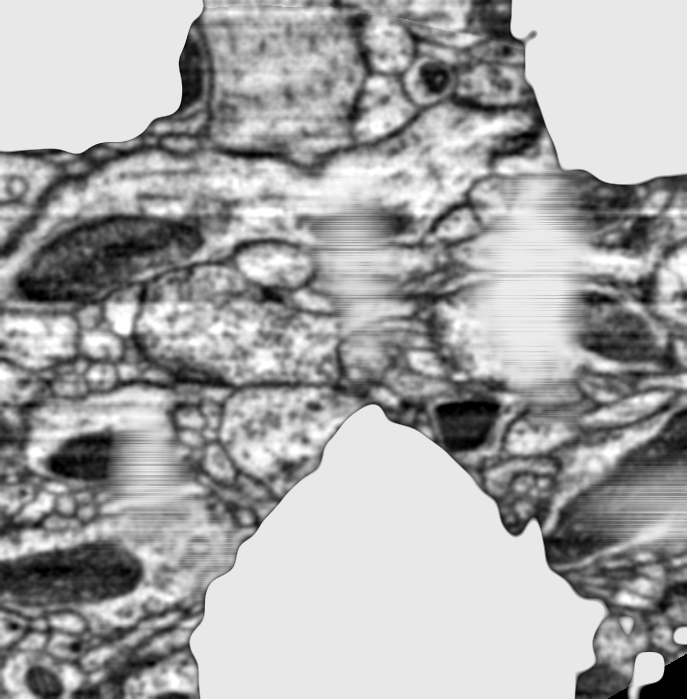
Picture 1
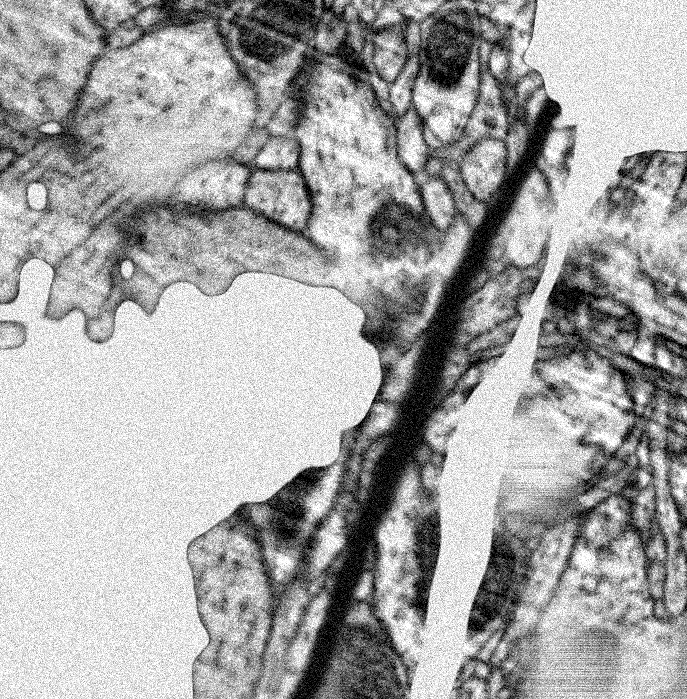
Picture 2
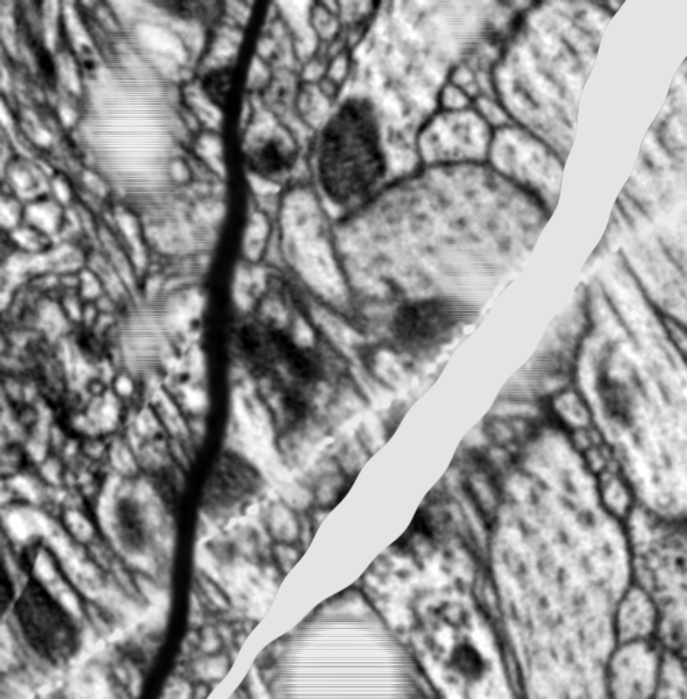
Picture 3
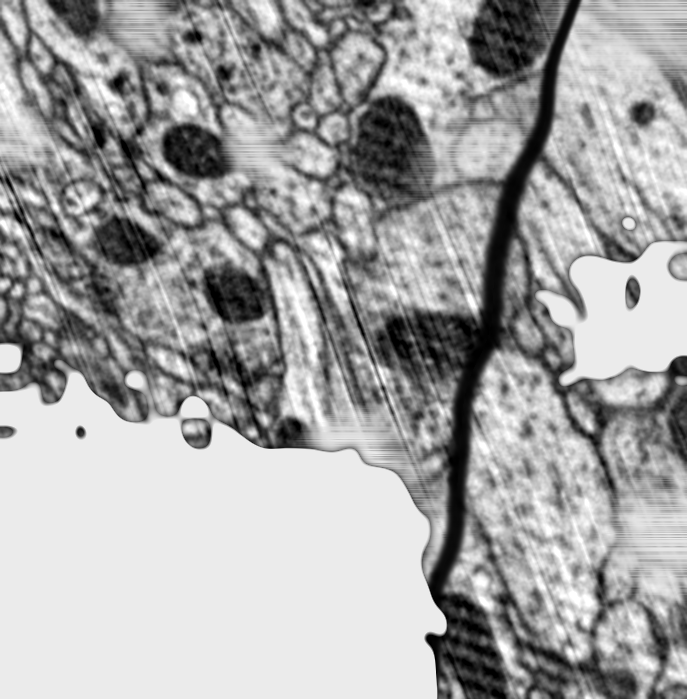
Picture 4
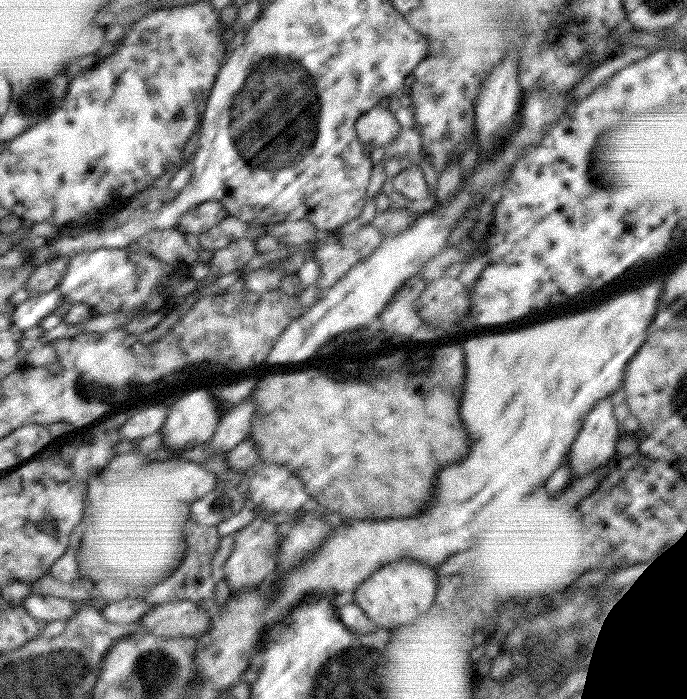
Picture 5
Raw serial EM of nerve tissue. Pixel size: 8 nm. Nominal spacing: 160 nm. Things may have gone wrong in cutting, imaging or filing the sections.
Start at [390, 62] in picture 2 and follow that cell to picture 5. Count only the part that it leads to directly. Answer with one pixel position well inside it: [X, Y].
[252, 554]

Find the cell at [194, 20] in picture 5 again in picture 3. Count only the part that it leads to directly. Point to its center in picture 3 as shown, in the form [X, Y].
[66, 376]

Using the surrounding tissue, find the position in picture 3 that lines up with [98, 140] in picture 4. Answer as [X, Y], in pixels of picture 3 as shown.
[122, 59]

